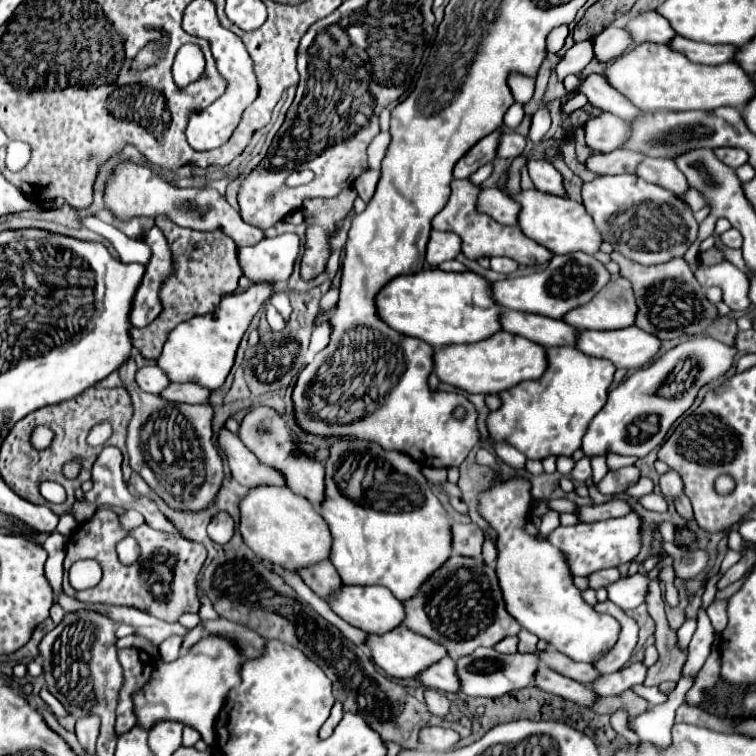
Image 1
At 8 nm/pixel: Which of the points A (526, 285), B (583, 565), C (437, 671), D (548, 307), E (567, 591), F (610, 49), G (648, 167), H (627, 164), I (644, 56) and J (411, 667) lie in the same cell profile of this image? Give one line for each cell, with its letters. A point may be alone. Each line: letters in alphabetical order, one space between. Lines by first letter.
A D
B
C
E
F
G
H
I
J

